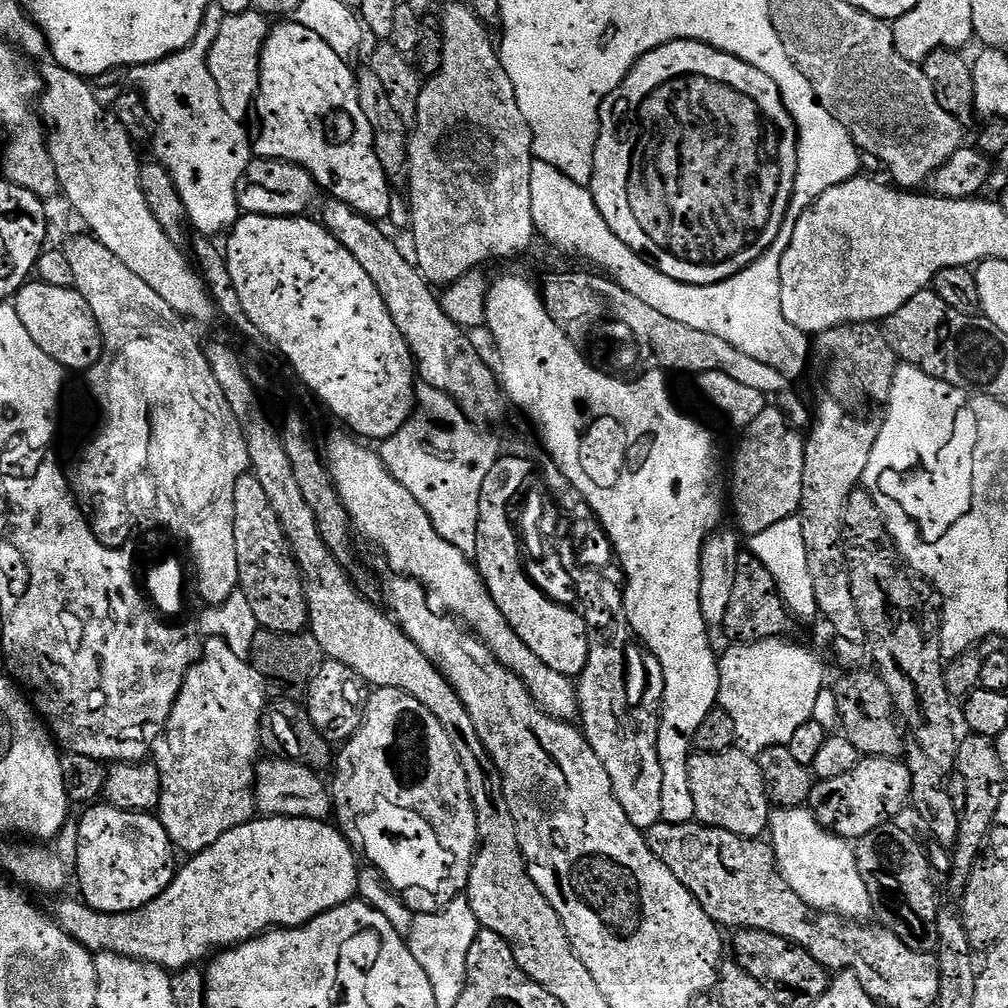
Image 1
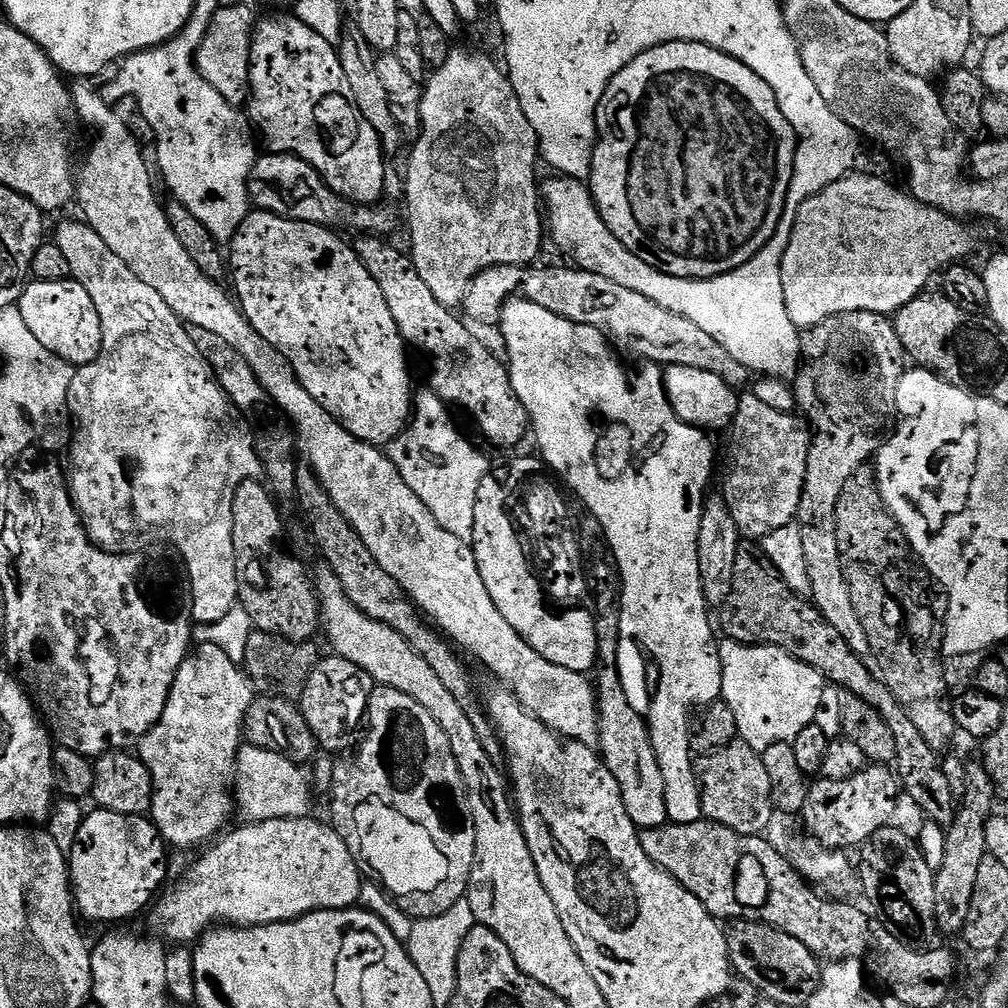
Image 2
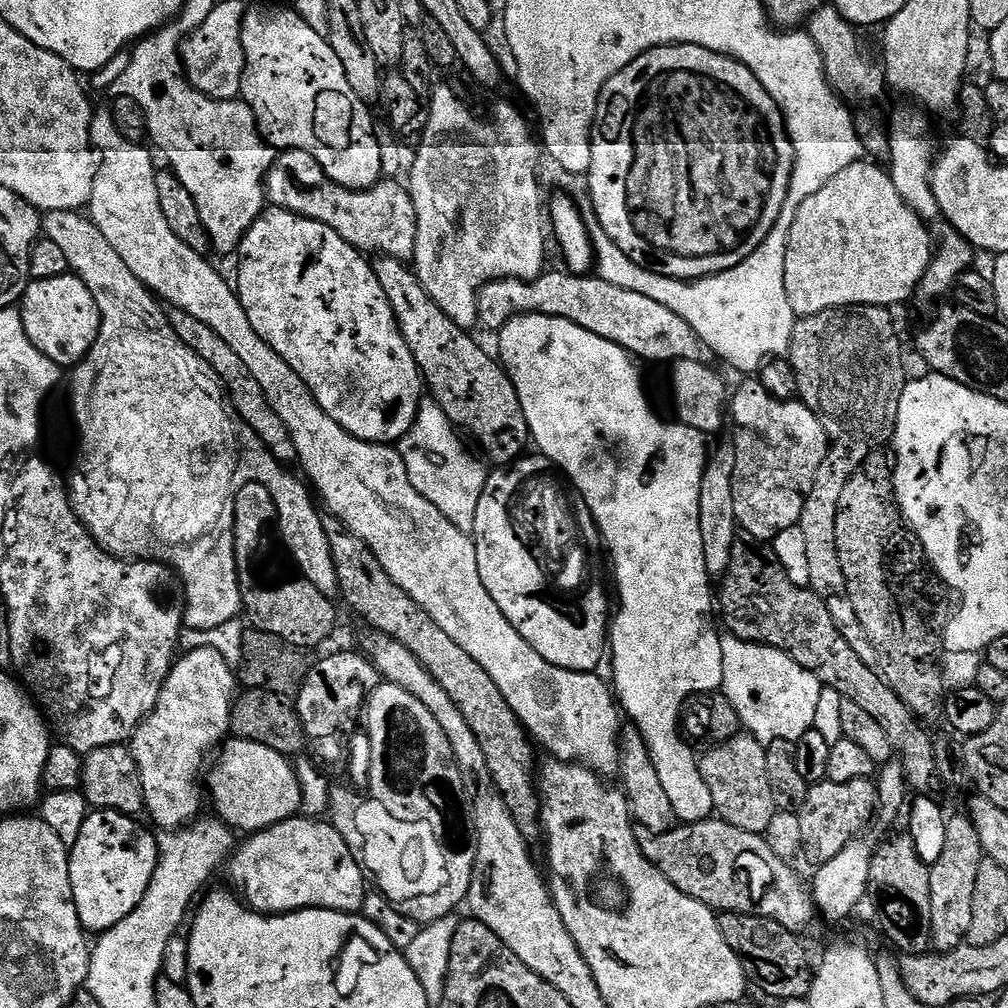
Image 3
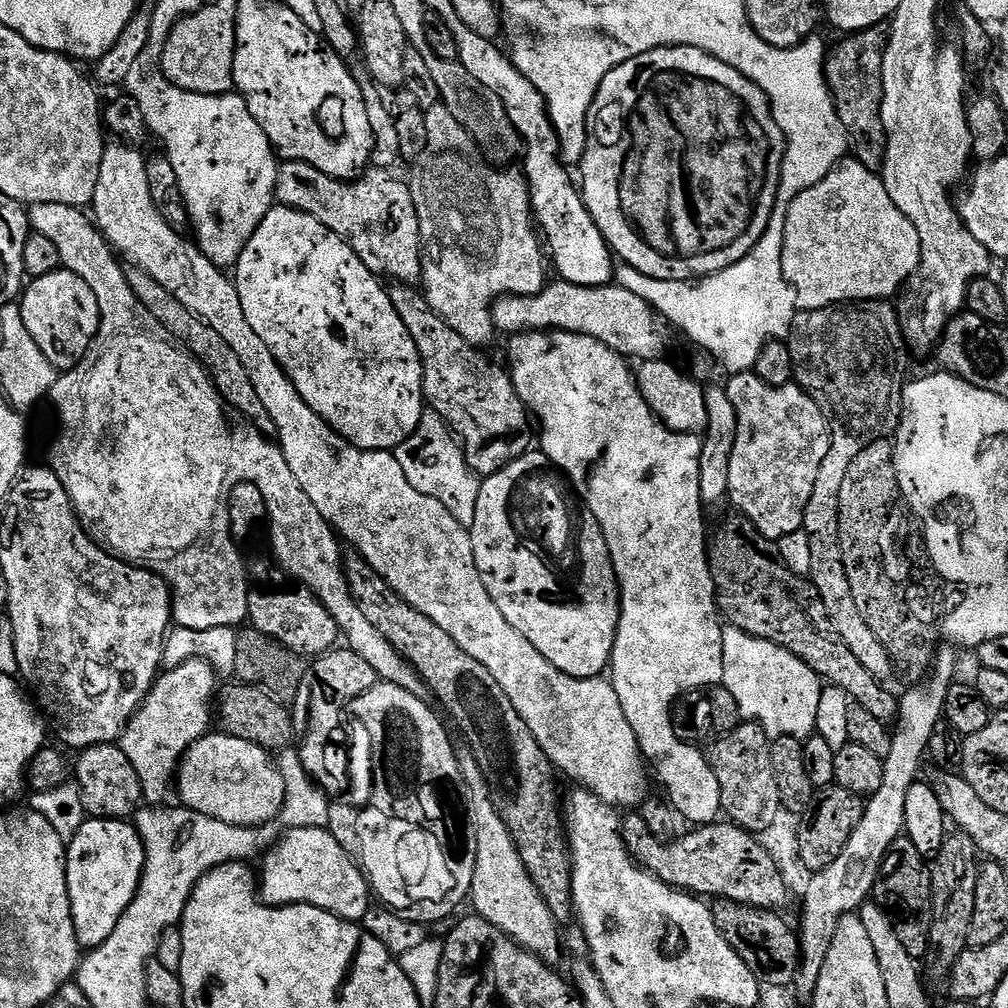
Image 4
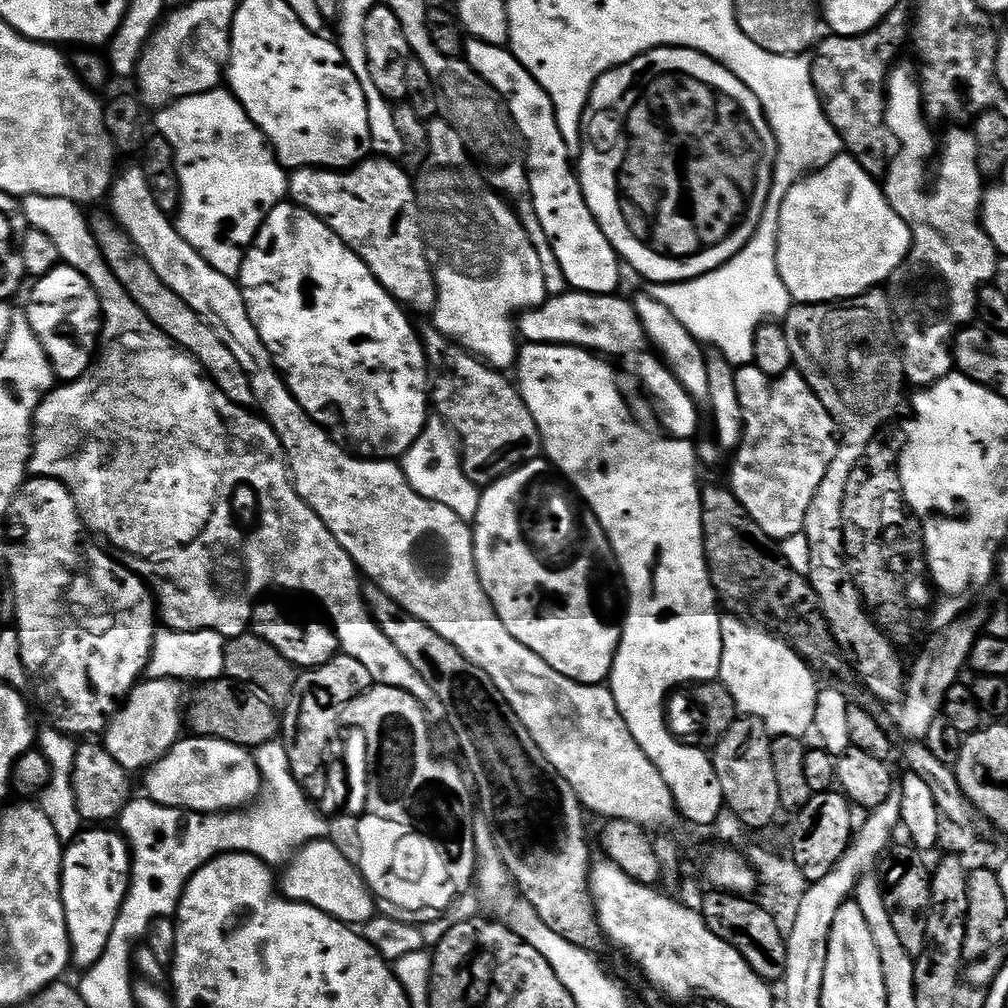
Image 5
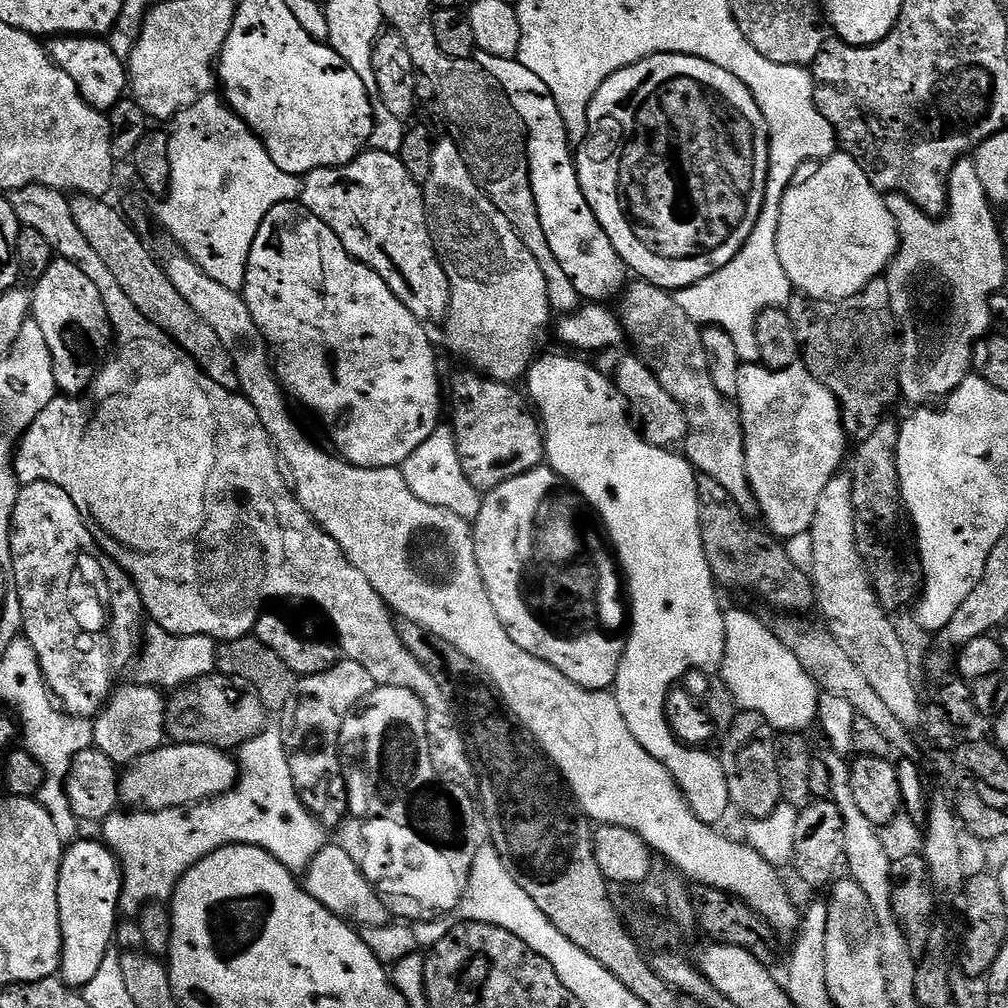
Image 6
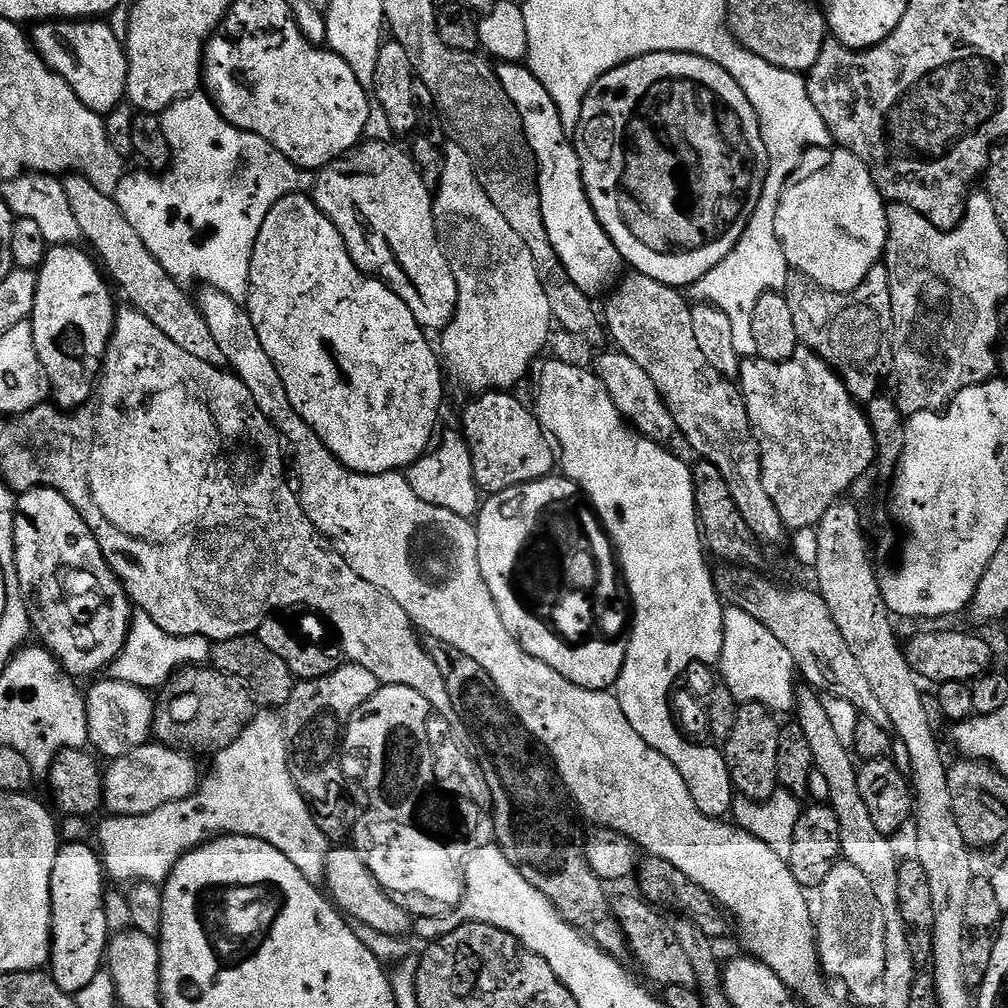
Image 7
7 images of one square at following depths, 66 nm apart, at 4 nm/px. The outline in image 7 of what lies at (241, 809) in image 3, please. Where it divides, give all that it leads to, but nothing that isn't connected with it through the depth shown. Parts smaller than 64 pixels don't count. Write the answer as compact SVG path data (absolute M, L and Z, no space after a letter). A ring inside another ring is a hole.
M149 742L130 754L115 757L104 772L105 809L114 816L141 816L158 810L170 802L192 796L202 783L202 771L193 757Z

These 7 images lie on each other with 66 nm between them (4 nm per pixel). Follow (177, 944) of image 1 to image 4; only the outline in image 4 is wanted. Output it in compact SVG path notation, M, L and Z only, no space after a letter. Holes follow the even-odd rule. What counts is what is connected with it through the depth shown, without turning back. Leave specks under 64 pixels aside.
M296 826L284 836L281 844L269 847L263 853L264 865L258 868L258 895L266 904L273 906L287 906L289 904L309 904L315 908L321 908L323 912L333 912L343 920L353 922L363 921L363 916L368 912L368 896L370 897L370 885L367 875L362 868L348 857L342 842L334 838L324 826Z

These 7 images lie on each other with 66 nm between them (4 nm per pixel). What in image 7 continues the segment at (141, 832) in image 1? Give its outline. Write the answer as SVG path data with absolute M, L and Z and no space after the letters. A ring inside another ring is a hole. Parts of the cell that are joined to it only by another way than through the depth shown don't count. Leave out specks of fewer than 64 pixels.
M65 843L54 858L52 891L52 958L50 975L63 992L86 990L102 970L110 933L107 928L104 894L106 873L95 847Z

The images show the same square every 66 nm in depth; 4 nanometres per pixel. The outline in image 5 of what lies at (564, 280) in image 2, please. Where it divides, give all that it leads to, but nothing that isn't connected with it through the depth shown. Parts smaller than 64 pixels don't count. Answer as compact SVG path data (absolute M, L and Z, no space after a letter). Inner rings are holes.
M575 290L564 291L560 296L549 295L542 306L521 312L518 336L529 344L569 344L587 348L605 358L631 358L635 352L645 351L648 344L648 336L631 299L623 300L620 294L603 296Z

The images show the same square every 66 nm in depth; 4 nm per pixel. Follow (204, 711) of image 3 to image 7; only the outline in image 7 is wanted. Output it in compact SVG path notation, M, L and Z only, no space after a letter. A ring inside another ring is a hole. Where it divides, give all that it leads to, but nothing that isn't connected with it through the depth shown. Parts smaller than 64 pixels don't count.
M111 678L99 680L97 679L95 681L97 684L86 692L88 744L101 757L115 758L130 754L135 748L141 748L142 745L149 743L154 715L153 697L148 697L151 695L145 689L121 680Z

